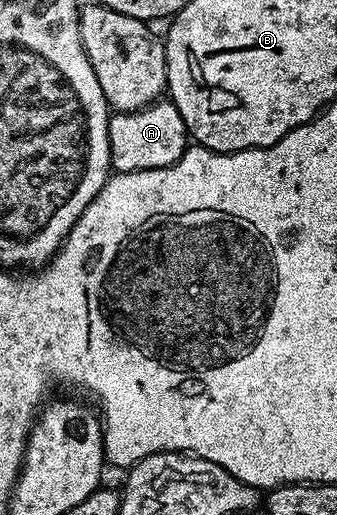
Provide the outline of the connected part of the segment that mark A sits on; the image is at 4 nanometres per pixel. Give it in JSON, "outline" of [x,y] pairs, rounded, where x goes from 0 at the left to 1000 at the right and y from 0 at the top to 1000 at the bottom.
{"outline":[[[475,190],[404,217],[341,217],[320,231],[329,324],[341,334],[404,334],[513,322],[561,285],[561,258],[525,206]]]}

